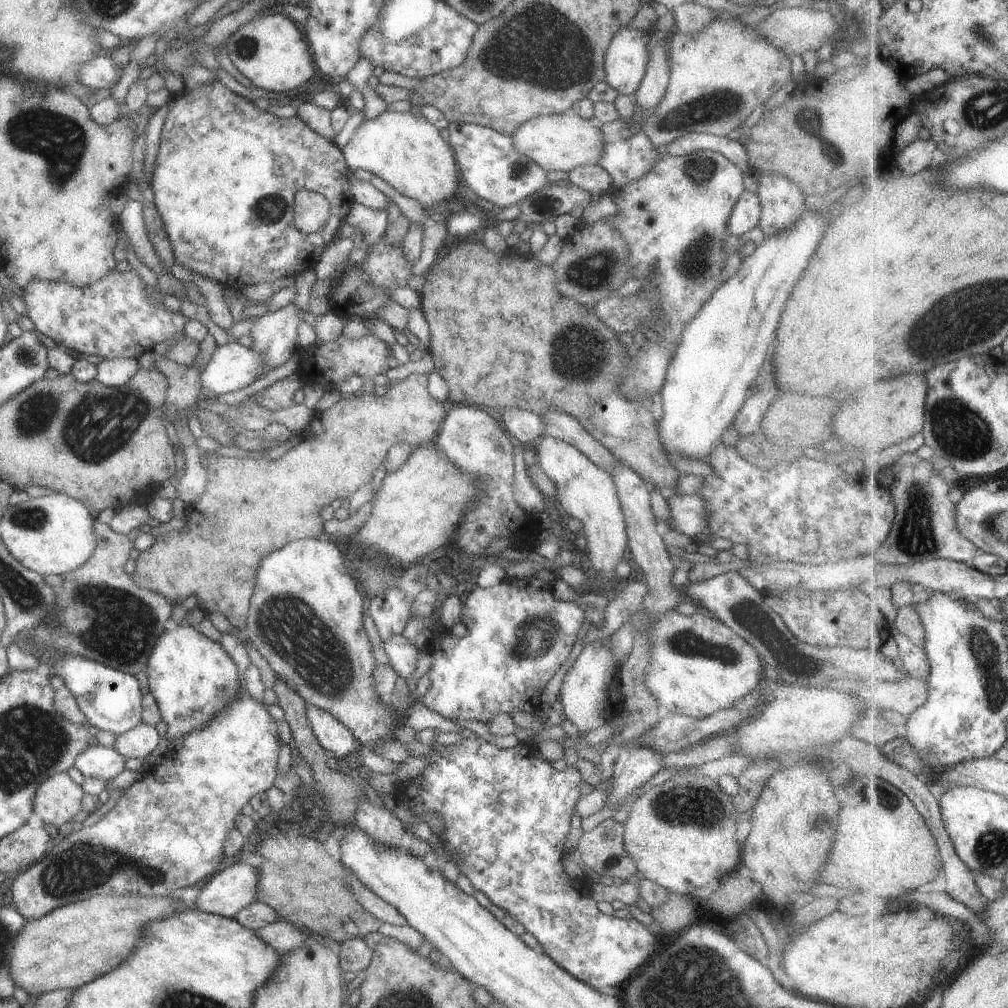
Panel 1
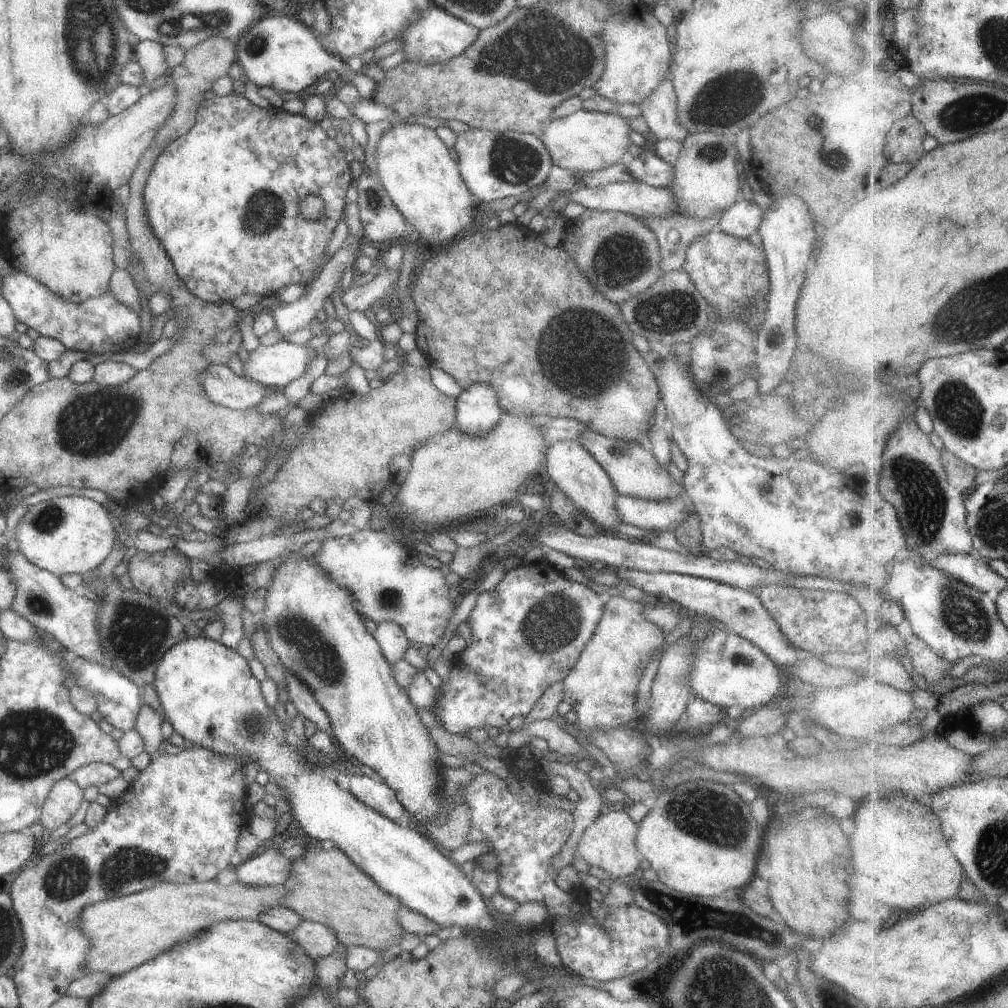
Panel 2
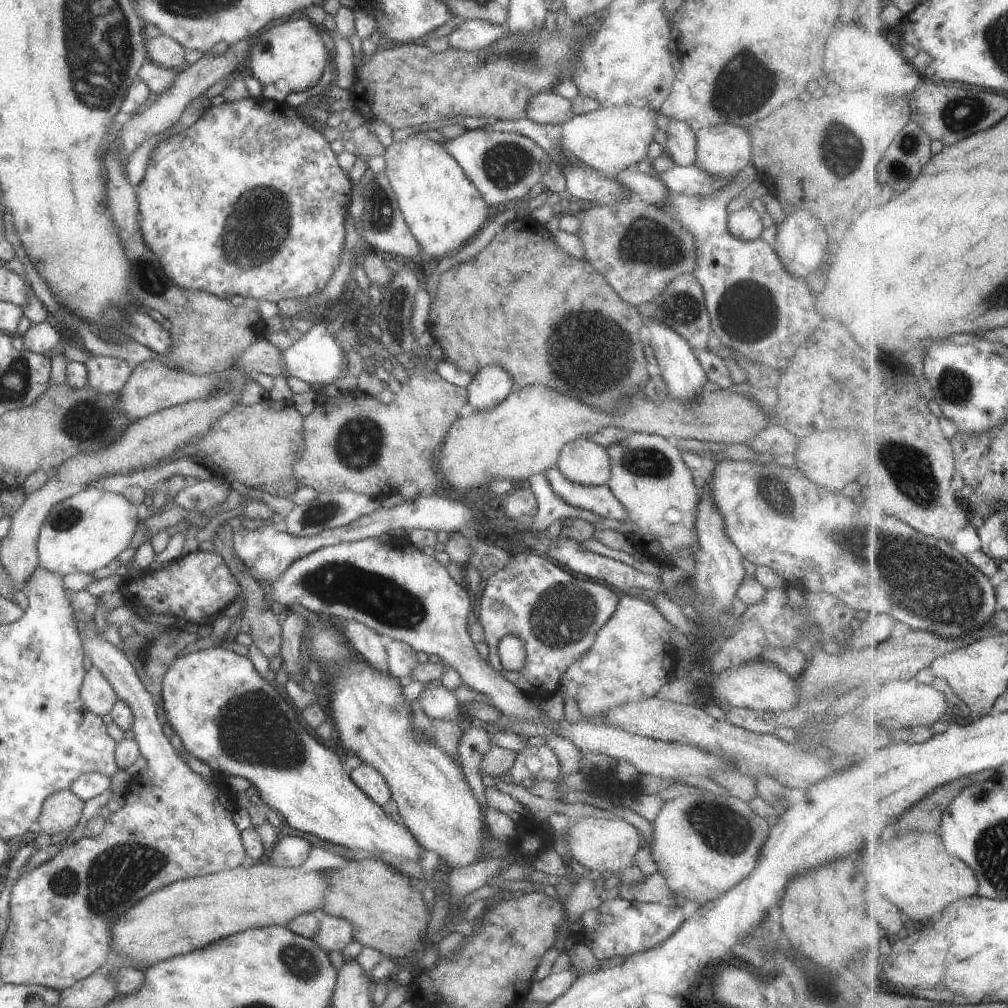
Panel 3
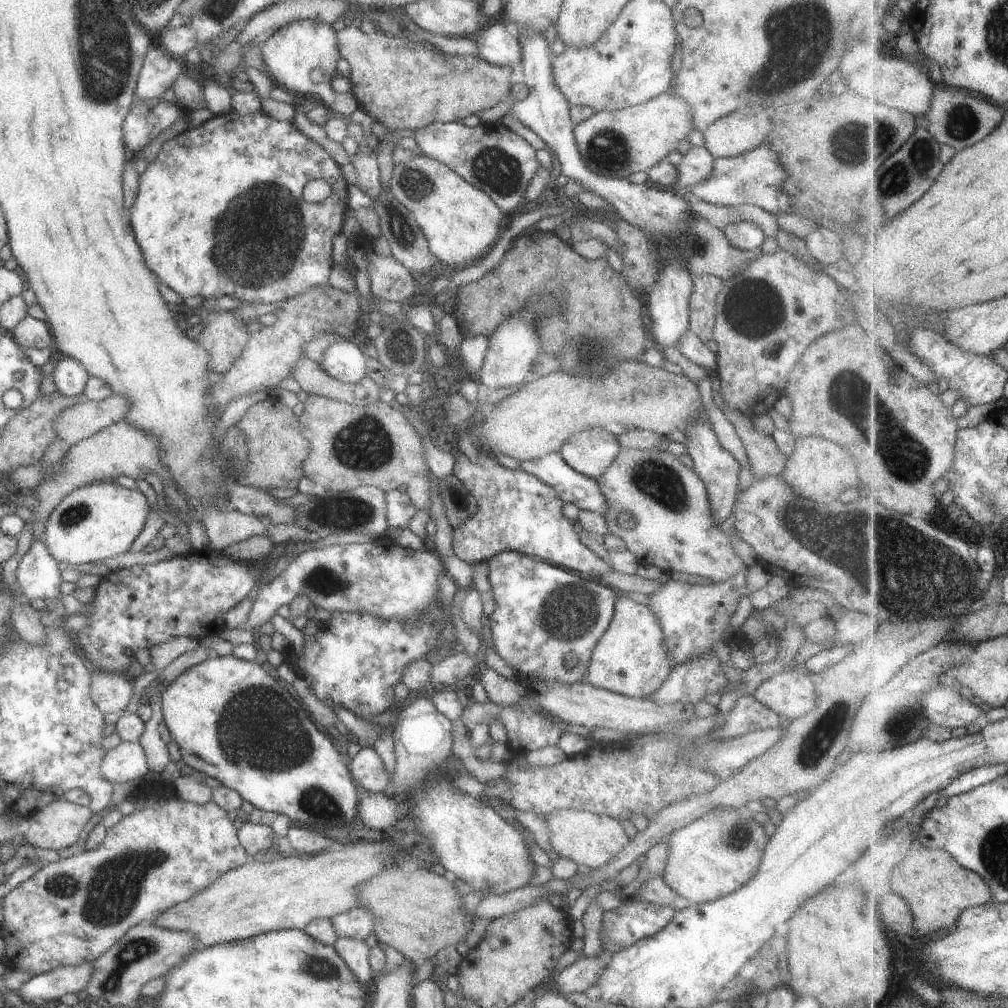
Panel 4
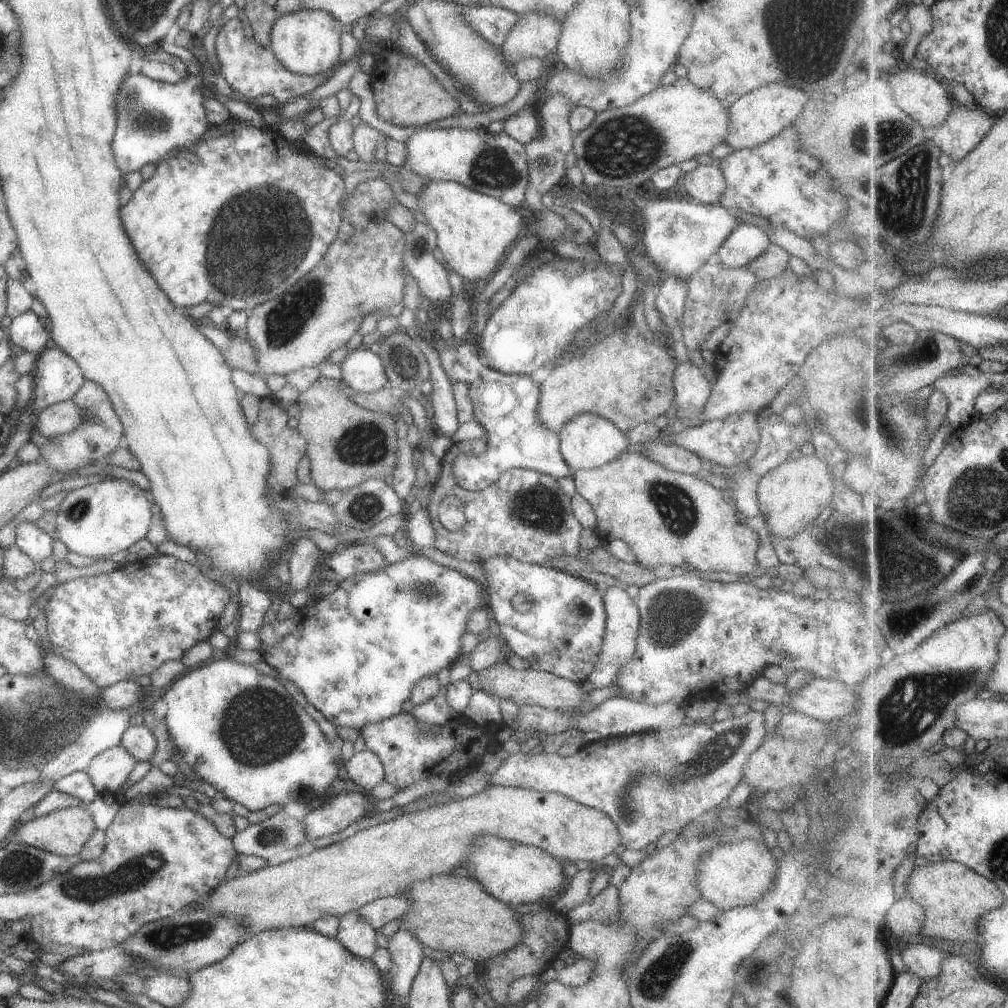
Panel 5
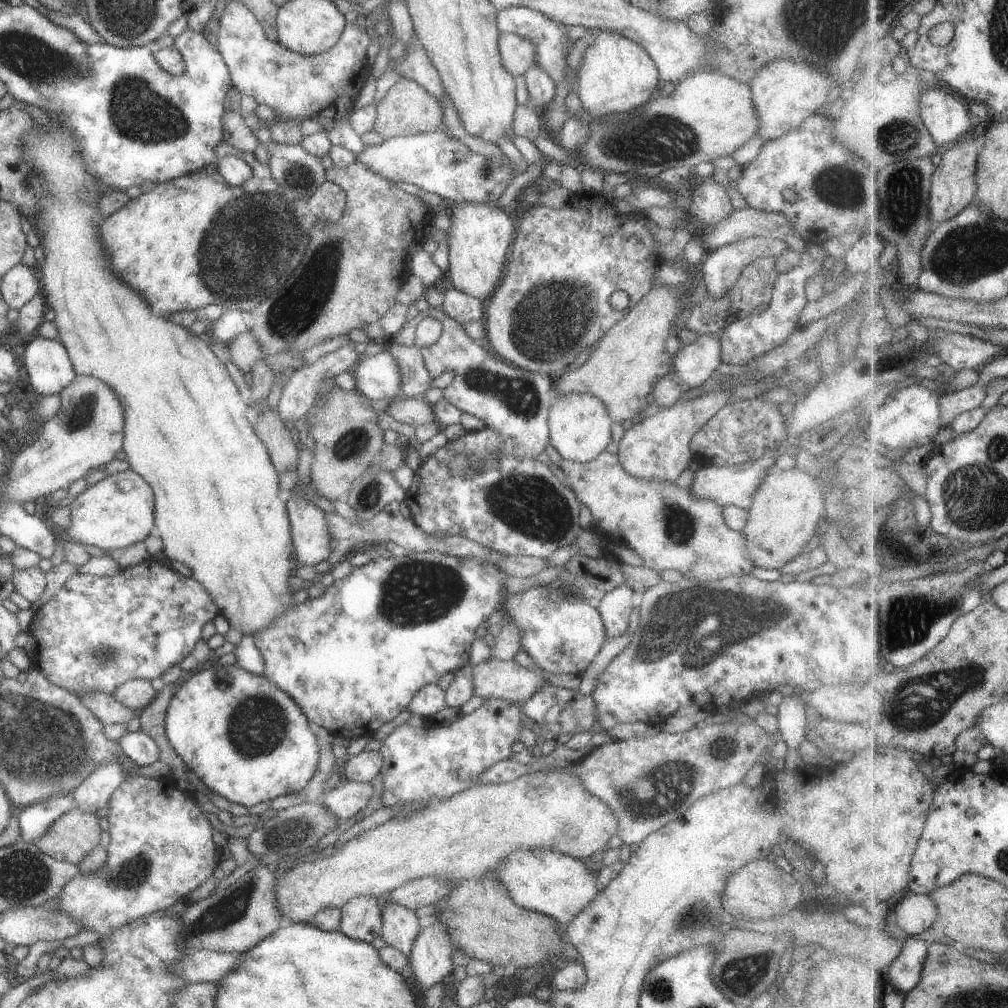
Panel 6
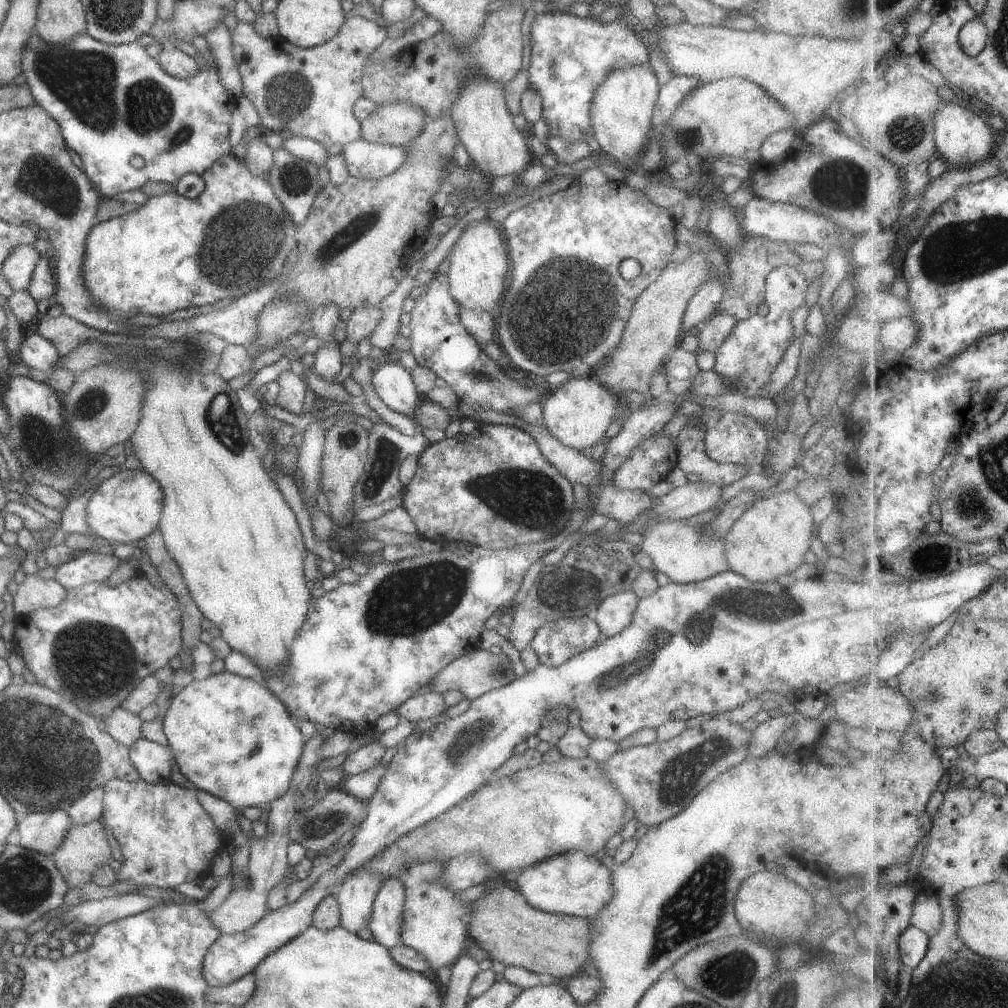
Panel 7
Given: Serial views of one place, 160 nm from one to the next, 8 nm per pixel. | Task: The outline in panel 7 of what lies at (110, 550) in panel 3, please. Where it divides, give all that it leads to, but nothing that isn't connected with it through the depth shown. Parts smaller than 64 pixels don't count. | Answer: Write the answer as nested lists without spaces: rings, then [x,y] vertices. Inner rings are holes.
[[[140,468],[122,469],[101,481],[85,506],[85,524],[91,533],[113,544],[135,544],[151,534],[163,506],[160,484]]]

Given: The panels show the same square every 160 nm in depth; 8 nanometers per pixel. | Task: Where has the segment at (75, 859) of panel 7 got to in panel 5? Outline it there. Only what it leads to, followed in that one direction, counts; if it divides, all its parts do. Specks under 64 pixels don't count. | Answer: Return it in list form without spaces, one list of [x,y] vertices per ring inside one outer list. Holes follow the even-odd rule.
[[[79,804],[73,807],[65,807],[61,810],[48,812],[40,817],[31,818],[23,824],[17,824],[7,838],[7,841],[23,843],[24,845],[46,851],[47,854],[72,857],[78,854],[85,844],[85,841],[93,834],[95,829],[91,817],[87,814],[83,805]]]

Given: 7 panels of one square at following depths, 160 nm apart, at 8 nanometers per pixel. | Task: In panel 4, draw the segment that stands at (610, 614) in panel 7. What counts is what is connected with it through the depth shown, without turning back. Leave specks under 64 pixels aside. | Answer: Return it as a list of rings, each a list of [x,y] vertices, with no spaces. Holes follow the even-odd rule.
[[[617,594],[611,620],[591,651],[581,681],[626,697],[641,699],[647,698],[665,680],[670,670],[655,616],[644,604]]]

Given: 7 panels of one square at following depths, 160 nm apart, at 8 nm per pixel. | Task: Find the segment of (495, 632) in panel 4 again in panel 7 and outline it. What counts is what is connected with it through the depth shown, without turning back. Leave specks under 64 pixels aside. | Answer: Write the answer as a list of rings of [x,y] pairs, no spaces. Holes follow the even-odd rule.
[[[563,617],[541,625],[528,642],[528,646],[538,656],[538,662],[554,667],[564,663],[574,654],[587,650],[598,642],[600,630],[591,617]]]

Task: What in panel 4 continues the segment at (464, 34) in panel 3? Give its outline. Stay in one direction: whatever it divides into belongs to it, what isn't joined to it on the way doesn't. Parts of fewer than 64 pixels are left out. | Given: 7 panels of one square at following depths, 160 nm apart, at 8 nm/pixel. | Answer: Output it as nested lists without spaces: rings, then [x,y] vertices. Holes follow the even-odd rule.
[[[495,22],[478,30],[470,38],[477,46],[478,57],[492,65],[511,66],[520,63],[521,49],[512,26]]]

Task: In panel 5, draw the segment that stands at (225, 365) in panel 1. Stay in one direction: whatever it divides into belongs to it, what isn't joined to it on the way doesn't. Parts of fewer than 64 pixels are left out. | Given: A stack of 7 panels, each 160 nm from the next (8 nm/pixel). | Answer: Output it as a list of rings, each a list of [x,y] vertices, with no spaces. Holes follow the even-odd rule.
[[[357,343],[351,344],[339,361],[341,382],[352,391],[372,393],[388,386],[383,363],[377,353]]]

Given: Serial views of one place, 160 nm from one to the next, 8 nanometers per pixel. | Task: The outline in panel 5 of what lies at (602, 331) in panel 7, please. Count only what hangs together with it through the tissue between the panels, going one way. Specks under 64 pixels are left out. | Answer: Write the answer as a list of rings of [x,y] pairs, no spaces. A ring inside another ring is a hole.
[[[554,253],[549,261],[538,262],[535,269],[519,281],[488,316],[479,338],[475,340],[479,362],[503,374],[531,375],[548,360],[575,347],[571,344],[573,334],[609,311],[620,292],[621,273],[616,273],[612,264],[601,259],[587,261],[558,257]]]

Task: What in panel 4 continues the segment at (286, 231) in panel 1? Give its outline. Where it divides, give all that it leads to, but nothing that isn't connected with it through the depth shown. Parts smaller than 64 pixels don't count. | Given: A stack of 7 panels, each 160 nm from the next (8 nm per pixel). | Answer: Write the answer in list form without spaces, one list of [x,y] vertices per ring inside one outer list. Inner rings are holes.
[[[231,108],[227,112],[213,115],[199,126],[187,128],[163,142],[155,159],[147,163],[145,171],[138,175],[136,195],[128,208],[128,219],[146,267],[165,288],[173,290],[185,301],[198,301],[213,298],[213,296],[232,296],[245,304],[252,302],[273,304],[297,296],[313,285],[326,282],[333,265],[330,255],[331,240],[341,230],[344,221],[343,212],[347,207],[346,185],[347,182],[343,178],[340,166],[321,146],[303,135],[291,121],[277,121],[261,110],[254,114],[241,115]],[[314,178],[323,178],[332,186],[332,191],[322,201],[308,203],[301,198],[301,191],[303,185]]]

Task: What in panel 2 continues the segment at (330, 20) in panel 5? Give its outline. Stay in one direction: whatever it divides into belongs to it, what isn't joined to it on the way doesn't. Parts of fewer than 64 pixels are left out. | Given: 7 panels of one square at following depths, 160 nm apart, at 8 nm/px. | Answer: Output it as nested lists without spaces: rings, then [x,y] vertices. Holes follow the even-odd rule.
[[[266,16],[253,22],[244,34],[237,36],[234,43],[234,62],[242,71],[243,80],[251,82],[260,89],[271,88],[275,92],[301,92],[319,80],[323,74],[335,70],[341,74],[341,79],[351,82],[359,92],[361,99],[372,99],[377,92],[377,82],[367,77],[349,72],[345,61],[329,56],[316,39],[315,32],[302,22],[291,17]]]

